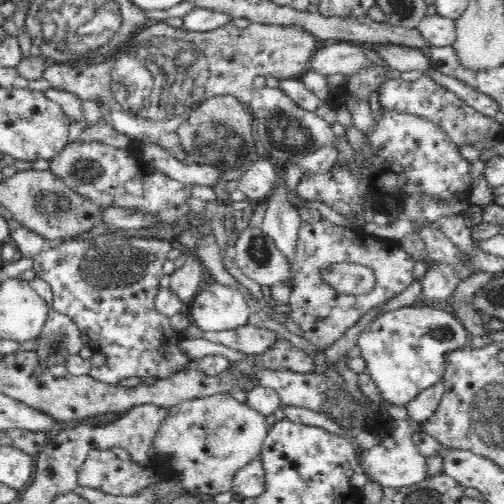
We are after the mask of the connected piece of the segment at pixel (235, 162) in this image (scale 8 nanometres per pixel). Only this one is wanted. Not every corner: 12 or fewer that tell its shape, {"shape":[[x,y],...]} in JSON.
{"shape":[[232,95],[200,102],[177,128],[180,148],[230,170],[260,158],[255,121]]}

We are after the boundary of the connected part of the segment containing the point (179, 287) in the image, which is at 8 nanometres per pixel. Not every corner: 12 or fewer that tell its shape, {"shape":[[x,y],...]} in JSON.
{"shape":[[189,256],[170,275],[170,290],[189,306],[201,290],[204,274]]}

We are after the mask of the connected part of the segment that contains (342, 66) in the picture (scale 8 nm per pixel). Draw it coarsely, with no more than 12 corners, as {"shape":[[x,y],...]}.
{"shape":[[329,41],[308,69],[348,76],[372,63],[364,45]]}

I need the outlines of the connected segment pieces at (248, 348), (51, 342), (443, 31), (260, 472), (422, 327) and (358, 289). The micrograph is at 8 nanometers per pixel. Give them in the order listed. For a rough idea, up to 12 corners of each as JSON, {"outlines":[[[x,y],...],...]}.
{"outlines":[[[249,323],[202,332],[205,340],[260,357],[278,334]],[[50,310],[33,352],[64,366],[86,346],[76,321]],[[423,17],[416,29],[430,47],[452,47],[455,21]],[[261,453],[233,476],[231,491],[256,498],[265,488]],[[404,306],[358,335],[390,406],[443,378],[470,344],[448,308]],[[349,263],[327,267],[336,290],[365,293],[376,284],[370,269]]]}

